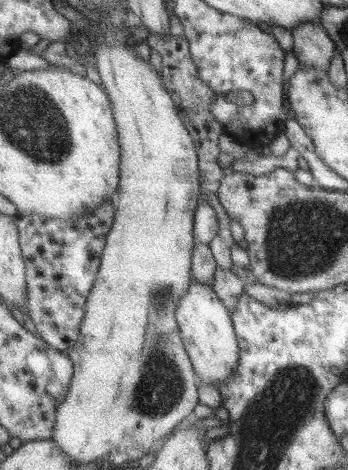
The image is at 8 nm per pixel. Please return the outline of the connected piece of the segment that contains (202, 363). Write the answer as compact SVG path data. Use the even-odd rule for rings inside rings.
M190 280L187 292L181 297L174 312L183 348L189 357L193 372L203 384L218 386L238 368L238 346L230 313L221 304L208 284Z

